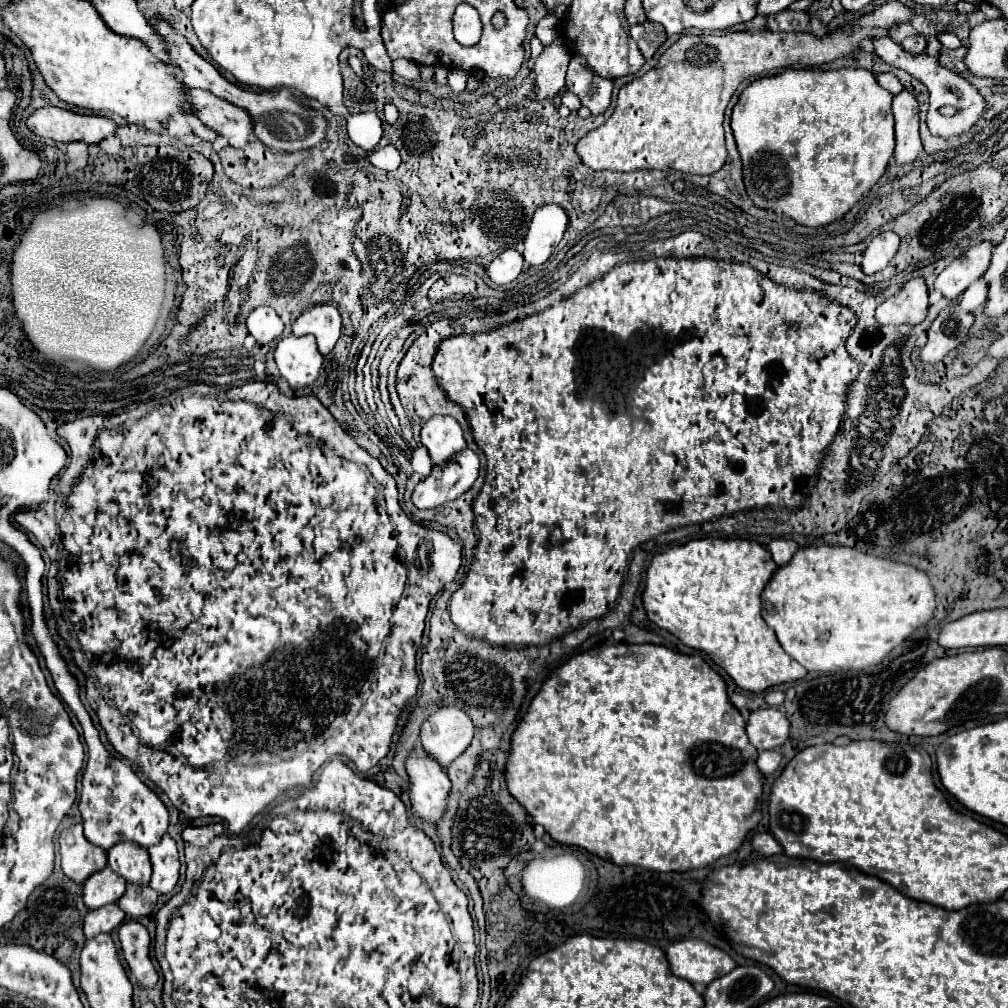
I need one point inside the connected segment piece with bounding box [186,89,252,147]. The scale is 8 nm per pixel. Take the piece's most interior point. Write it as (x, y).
(227, 121)

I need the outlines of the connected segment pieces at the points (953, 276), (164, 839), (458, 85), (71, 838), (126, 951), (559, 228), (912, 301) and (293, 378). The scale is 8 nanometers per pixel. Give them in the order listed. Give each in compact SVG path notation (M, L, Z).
M982 241L956 257L934 281L934 287L946 297L956 299L972 281L982 277L992 257L992 243Z
M164 833L156 845L148 847L148 853L152 861L150 887L160 895L170 895L180 877L180 861L174 839Z
M450 69L448 73L448 85L454 93L462 93L464 87L466 87L466 79L468 79L468 71L462 71L462 69Z
M72 825L64 829L58 837L62 871L76 883L84 883L88 875L106 867L106 851L92 845L84 833L82 825Z
M126 921L126 923L122 923L122 927L118 931L122 955L132 971L132 975L144 987L152 987L158 981L158 973L156 973L156 969L150 961L150 955L148 955L150 935L148 935L146 927L140 925L138 921Z
M546 203L534 211L524 237L522 257L526 265L538 267L548 261L566 231L566 223L566 211L562 211L562 207L556 203Z
M916 277L902 283L900 291L896 291L882 305L878 305L876 319L878 323L918 325L924 321L926 309L928 309L928 289L924 279Z
M312 335L282 337L274 351L274 361L280 375L292 389L308 387L316 381L324 357L320 355Z

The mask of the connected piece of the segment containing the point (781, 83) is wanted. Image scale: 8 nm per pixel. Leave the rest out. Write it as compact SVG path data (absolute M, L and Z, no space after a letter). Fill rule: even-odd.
M786 69L780 75L764 77L764 79L758 79L758 81L752 81L750 85L746 85L746 89L738 97L738 103L732 109L730 127L732 127L736 147L738 147L738 153L742 159L742 177L744 177L748 197L760 209L780 209L790 219L794 219L802 225L810 225L810 227L820 227L834 219L840 219L882 177L882 173L894 153L894 119L892 119L892 109L890 109L892 97L894 95L890 91L882 89L876 83L876 77L868 69L834 69L834 71Z

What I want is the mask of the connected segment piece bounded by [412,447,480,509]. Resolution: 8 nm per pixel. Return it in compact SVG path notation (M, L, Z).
M466 447L454 453L446 465L434 465L430 475L416 485L412 493L414 505L418 509L432 509L460 497L478 479L478 469L476 451Z

